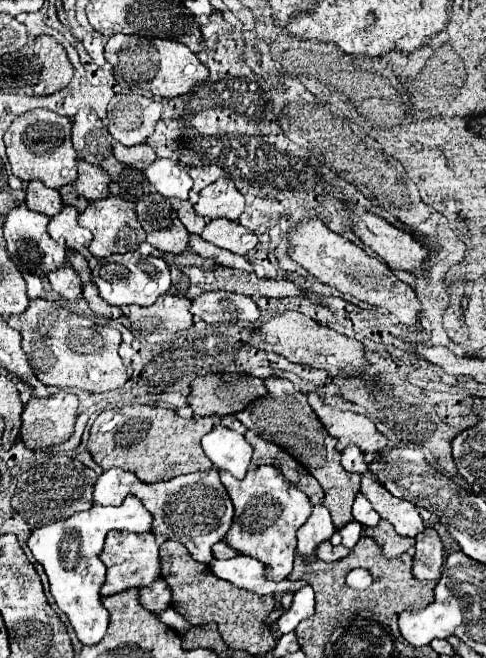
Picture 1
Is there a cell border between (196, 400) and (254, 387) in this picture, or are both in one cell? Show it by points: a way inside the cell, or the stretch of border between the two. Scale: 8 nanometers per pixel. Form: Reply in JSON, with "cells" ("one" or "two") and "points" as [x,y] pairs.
{"cells":"one","points":[[215,402]]}

